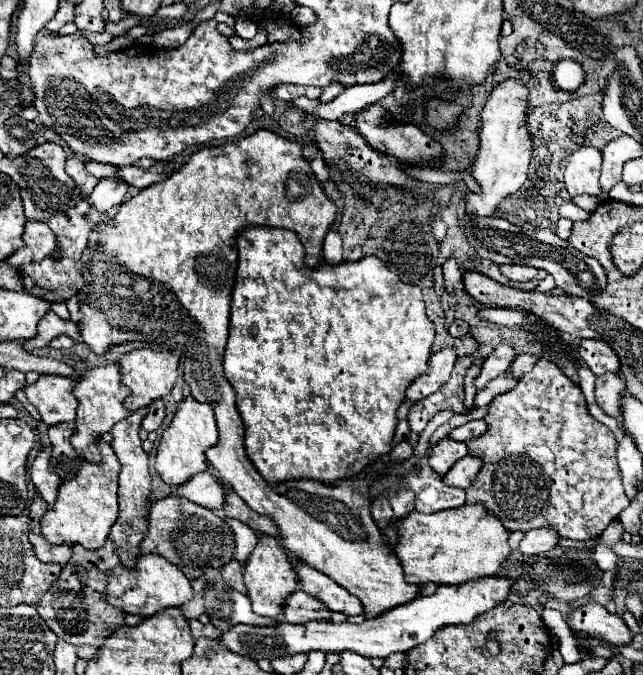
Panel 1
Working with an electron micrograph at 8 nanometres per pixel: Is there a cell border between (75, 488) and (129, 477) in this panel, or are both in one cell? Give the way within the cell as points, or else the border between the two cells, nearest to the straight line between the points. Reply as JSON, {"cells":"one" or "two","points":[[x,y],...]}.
{"cells":"two","points":[[108,540],[107,535],[115,524],[119,512],[118,476],[121,470],[119,458],[115,455],[111,444]]}

